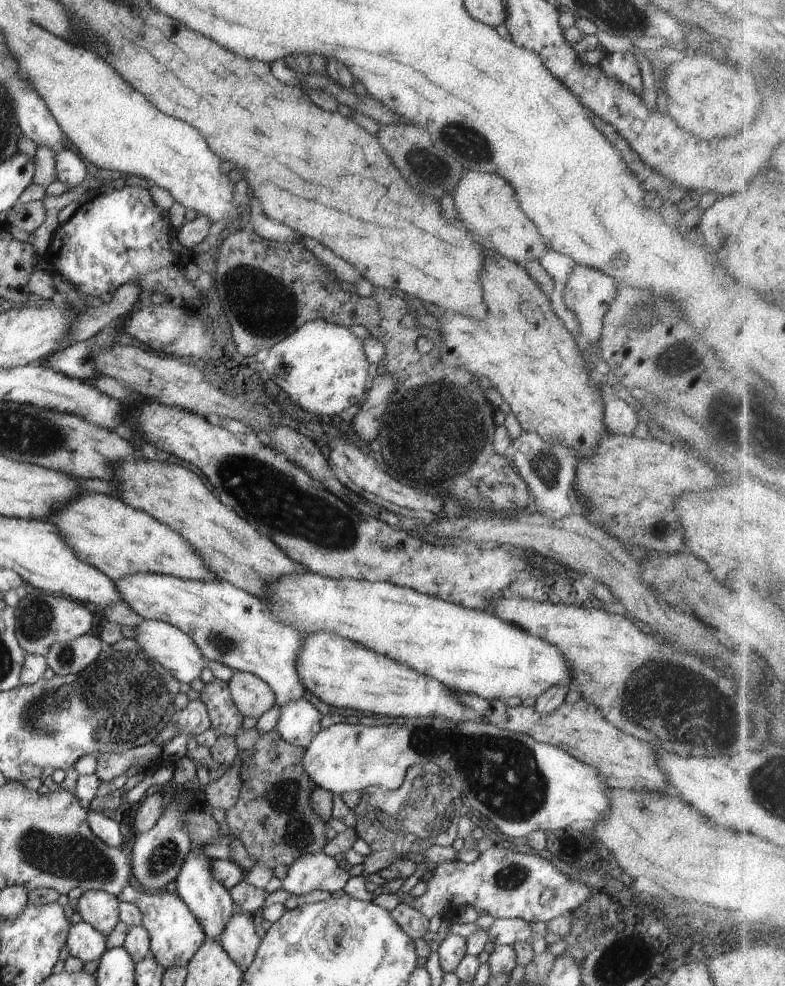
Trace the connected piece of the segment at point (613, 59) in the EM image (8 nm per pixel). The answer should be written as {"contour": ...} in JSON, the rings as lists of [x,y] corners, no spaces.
{"contour":[[[607,52],[598,63],[598,68],[608,74],[608,78],[616,78],[616,82],[628,86],[636,96],[642,96],[642,76],[637,61],[629,52]]]}

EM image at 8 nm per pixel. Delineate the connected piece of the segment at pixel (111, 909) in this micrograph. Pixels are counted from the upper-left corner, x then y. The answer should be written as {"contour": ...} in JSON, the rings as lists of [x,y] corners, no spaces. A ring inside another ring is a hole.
{"contour":[[[87,890],[78,898],[75,911],[82,920],[93,926],[100,934],[108,936],[119,920],[120,900],[112,894]]]}

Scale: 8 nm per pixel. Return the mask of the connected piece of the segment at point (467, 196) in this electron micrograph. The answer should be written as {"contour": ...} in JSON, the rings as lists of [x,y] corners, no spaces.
{"contour":[[[464,169],[464,176],[456,184],[452,196],[460,222],[468,230],[476,232],[486,246],[494,244],[494,251],[500,256],[525,267],[530,261],[540,262],[540,258],[550,250],[534,222],[520,208],[514,189],[501,176]]]}

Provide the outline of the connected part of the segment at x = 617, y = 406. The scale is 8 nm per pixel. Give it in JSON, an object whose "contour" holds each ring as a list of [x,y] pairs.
{"contour":[[[603,395],[602,400],[606,430],[612,434],[632,436],[638,424],[635,408],[614,395]]]}

